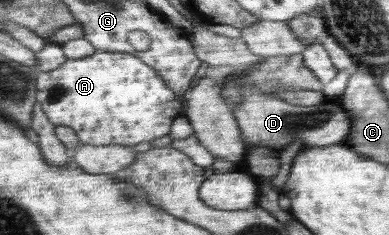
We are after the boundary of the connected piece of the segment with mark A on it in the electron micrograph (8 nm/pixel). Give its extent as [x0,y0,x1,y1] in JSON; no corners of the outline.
[36,49,182,146]

